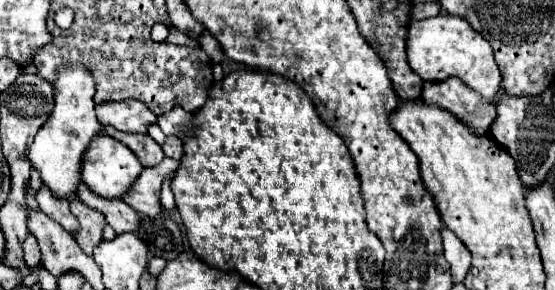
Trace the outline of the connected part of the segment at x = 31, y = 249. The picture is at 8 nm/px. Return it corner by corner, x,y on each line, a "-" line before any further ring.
28,235
24,241
24,263
28,267
36,267
40,263
40,249
38,249
38,243
32,235

